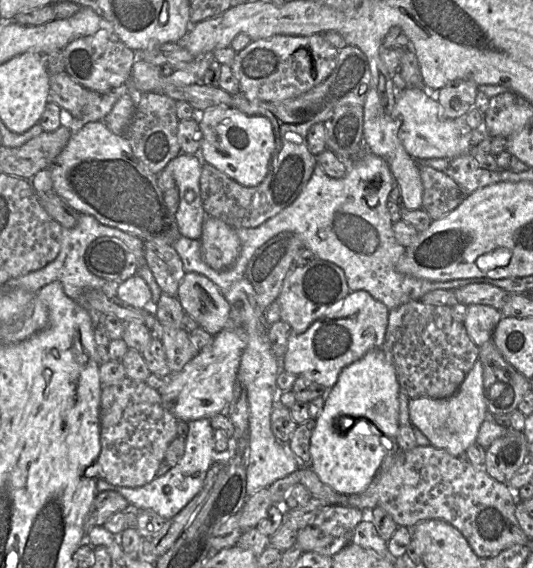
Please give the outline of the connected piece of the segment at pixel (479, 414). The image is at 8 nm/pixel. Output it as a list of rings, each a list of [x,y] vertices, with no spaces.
[[[478,359],[457,392],[447,398],[419,397],[409,399],[409,416],[413,427],[418,428],[436,448],[460,457],[476,442],[481,424],[487,413],[483,388],[483,365]]]

